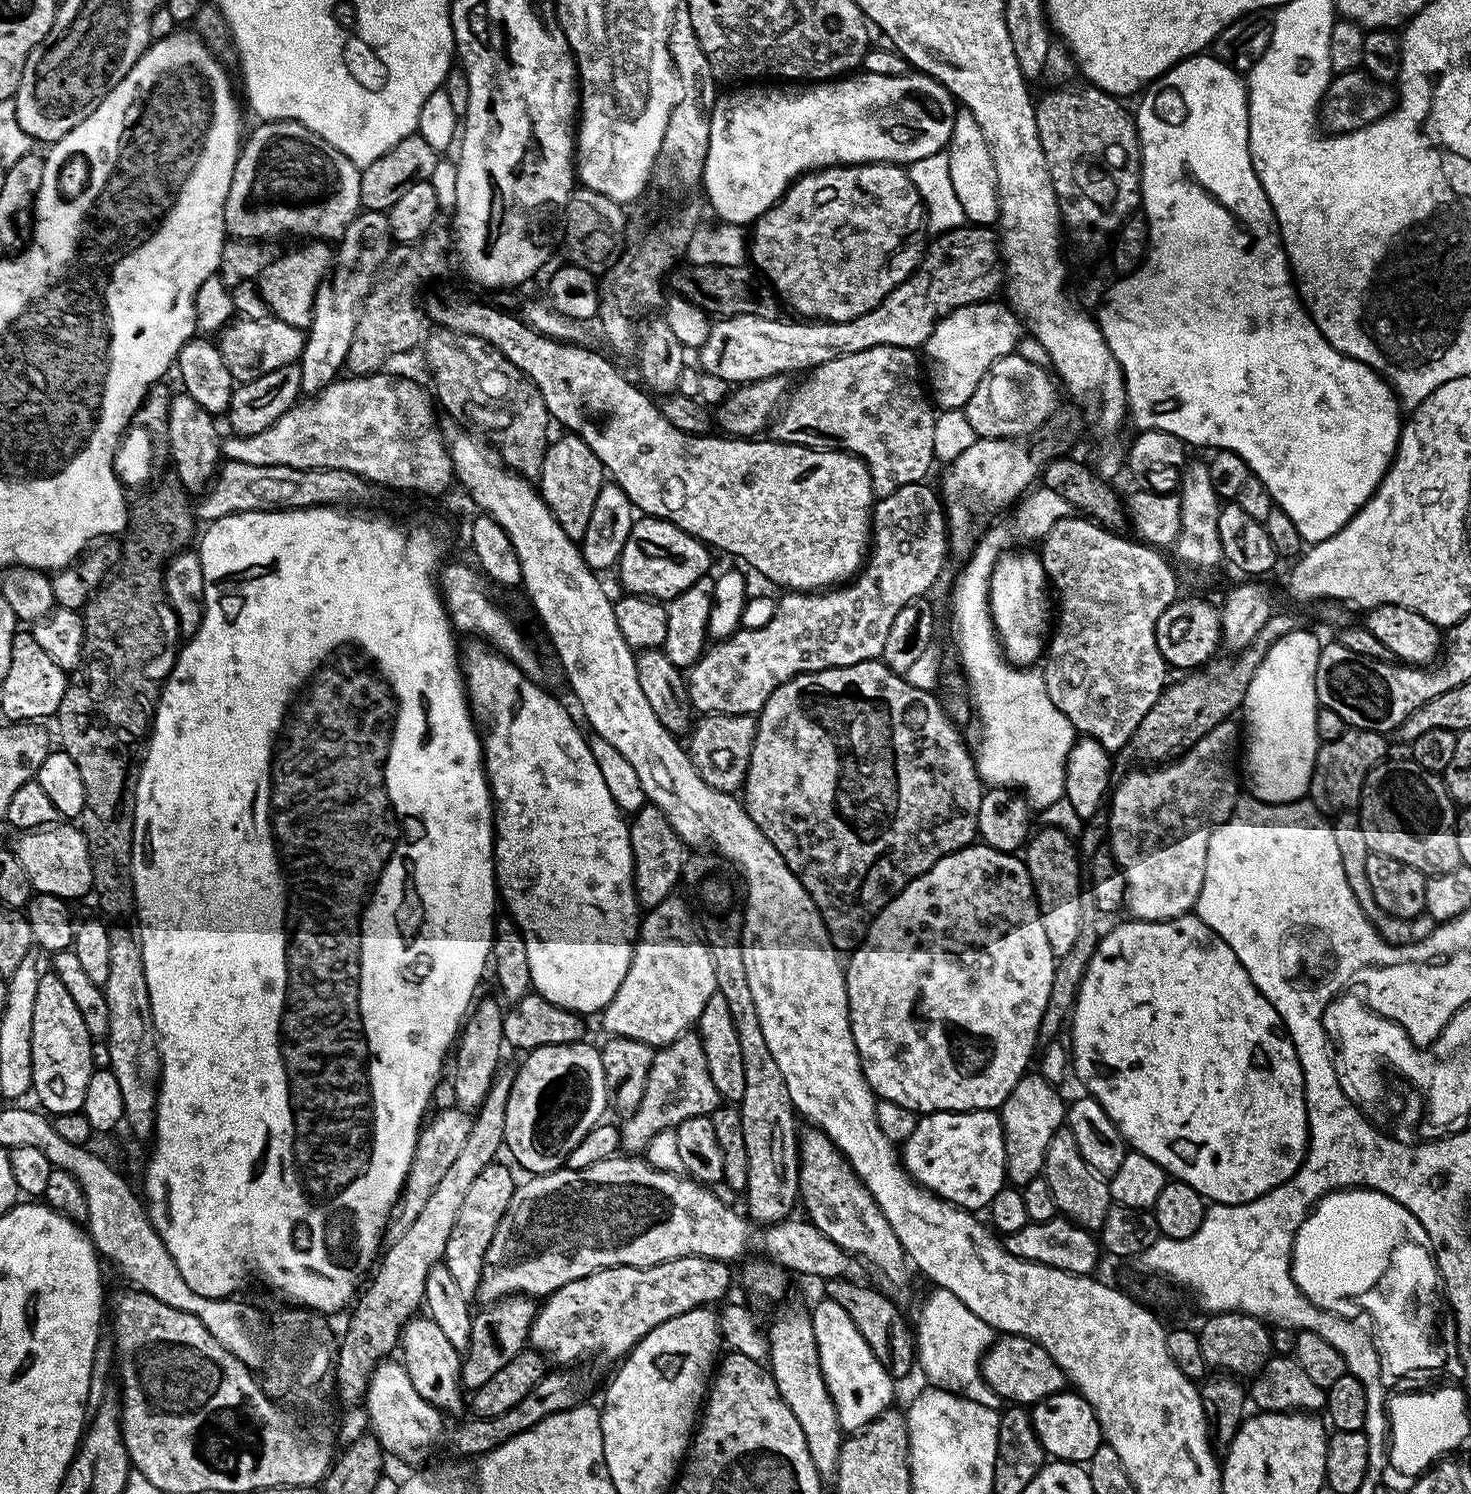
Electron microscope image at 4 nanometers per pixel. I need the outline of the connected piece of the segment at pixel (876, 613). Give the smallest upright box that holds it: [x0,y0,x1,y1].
[686,482,950,716]

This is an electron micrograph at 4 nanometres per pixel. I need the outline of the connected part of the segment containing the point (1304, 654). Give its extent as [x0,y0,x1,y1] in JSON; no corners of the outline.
[1242,630,1322,804]

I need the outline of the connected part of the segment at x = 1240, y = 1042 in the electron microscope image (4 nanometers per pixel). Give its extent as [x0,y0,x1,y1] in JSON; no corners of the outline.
[1070,914,1308,1204]

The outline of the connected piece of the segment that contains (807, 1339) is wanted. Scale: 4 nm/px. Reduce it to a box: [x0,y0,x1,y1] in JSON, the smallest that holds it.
[766,1304,842,1478]

